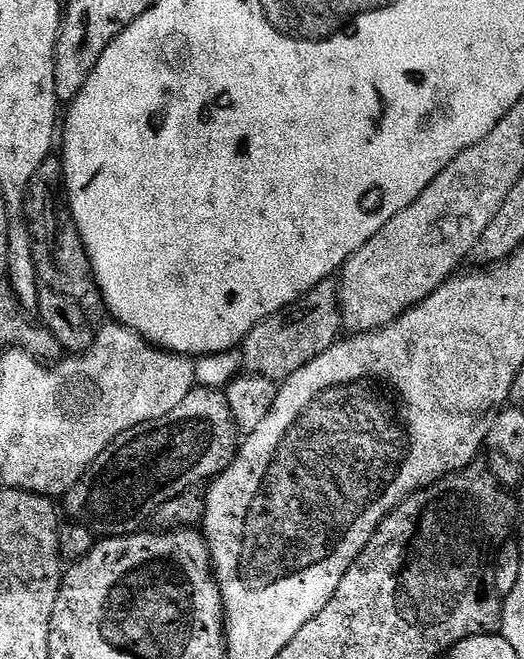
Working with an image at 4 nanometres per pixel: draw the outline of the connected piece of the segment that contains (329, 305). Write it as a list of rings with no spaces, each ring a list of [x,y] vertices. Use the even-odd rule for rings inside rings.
[[[327,279],[297,303],[289,304],[285,311],[258,322],[254,330],[250,330],[242,345],[243,367],[254,376],[277,382],[289,380],[298,370],[302,370],[302,366],[314,362],[318,354],[336,343],[341,335],[340,327],[342,321],[338,288],[331,279]]]

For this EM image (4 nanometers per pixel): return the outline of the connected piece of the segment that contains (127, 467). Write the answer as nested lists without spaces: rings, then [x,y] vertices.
[[[193,386],[190,394],[186,394],[170,414],[162,414],[162,418],[154,418],[154,422],[142,422],[142,426],[118,434],[118,438],[94,458],[86,474],[82,474],[72,489],[64,493],[63,511],[66,516],[68,511],[69,521],[85,524],[97,537],[126,536],[137,531],[147,516],[148,519],[155,517],[162,502],[170,502],[170,498],[178,498],[178,494],[195,489],[200,483],[203,485],[226,471],[237,451],[238,429],[230,414],[227,395],[219,388]]]

